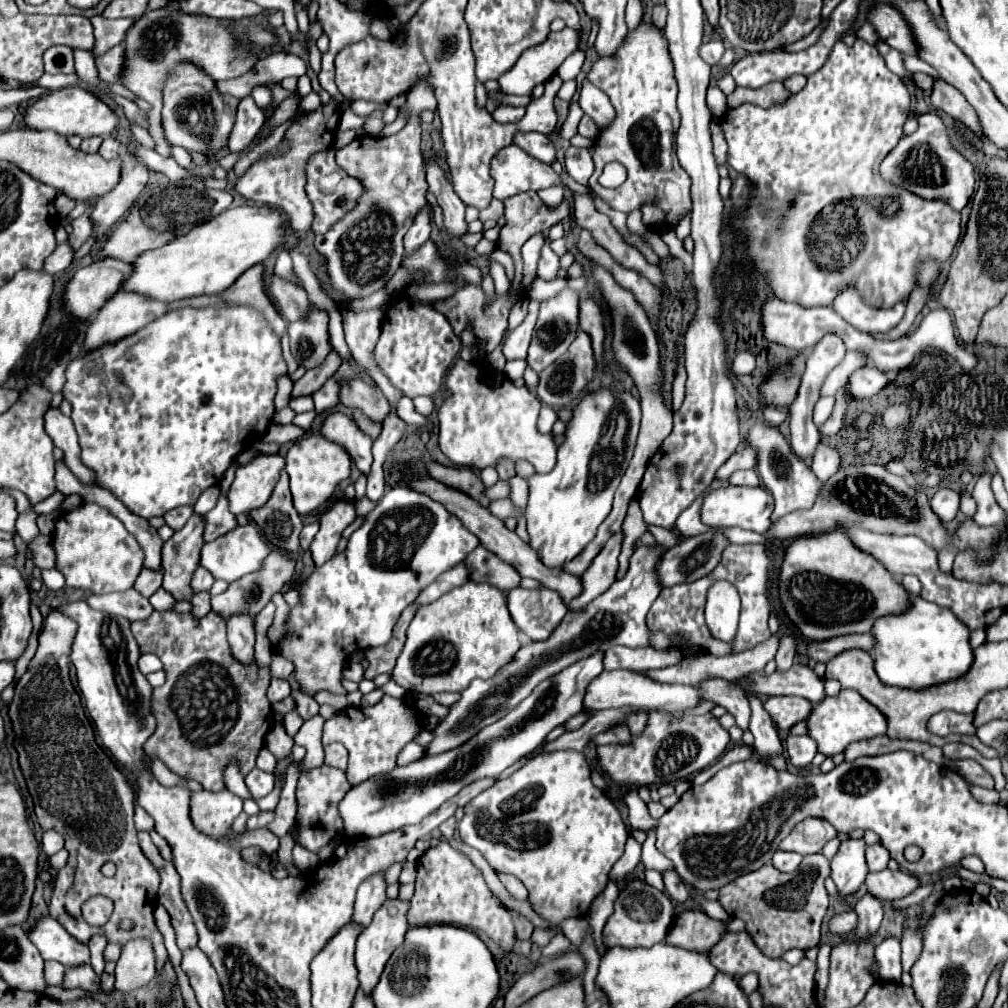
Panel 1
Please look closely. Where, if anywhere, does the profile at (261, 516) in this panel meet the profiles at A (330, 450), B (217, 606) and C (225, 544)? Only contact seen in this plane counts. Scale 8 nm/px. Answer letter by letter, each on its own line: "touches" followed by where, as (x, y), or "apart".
A: touches (291, 495)
B: touches (283, 551)
C: touches (262, 534)

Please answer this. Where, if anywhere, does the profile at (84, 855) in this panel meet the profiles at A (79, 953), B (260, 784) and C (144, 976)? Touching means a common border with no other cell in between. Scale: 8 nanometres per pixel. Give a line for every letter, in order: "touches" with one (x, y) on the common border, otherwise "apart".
A: touches (66, 930)
B: apart
C: touches (149, 944)

